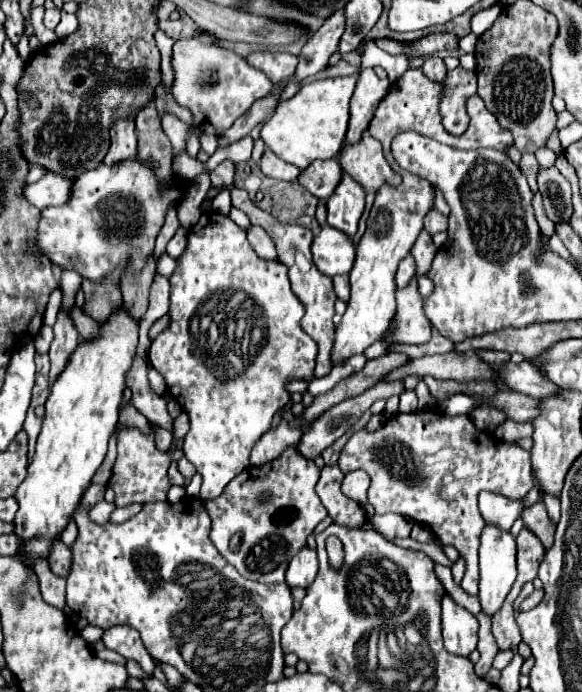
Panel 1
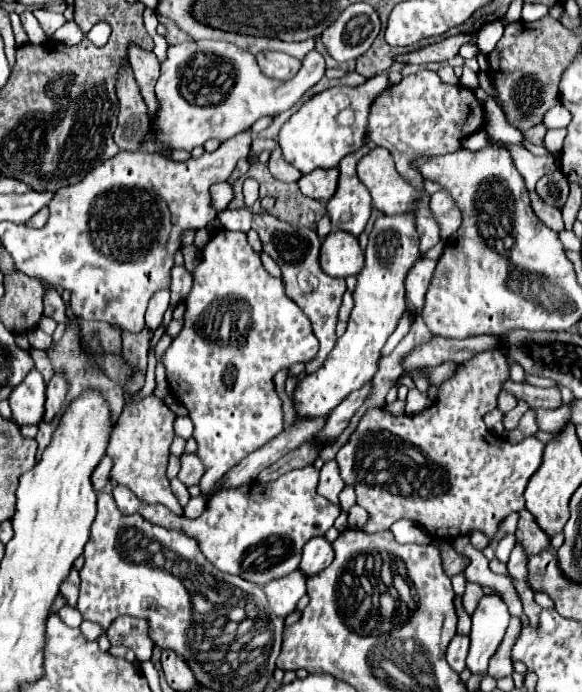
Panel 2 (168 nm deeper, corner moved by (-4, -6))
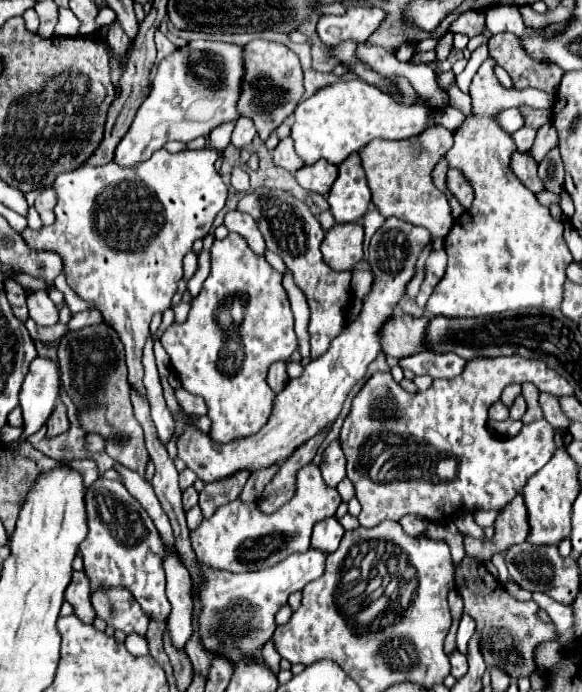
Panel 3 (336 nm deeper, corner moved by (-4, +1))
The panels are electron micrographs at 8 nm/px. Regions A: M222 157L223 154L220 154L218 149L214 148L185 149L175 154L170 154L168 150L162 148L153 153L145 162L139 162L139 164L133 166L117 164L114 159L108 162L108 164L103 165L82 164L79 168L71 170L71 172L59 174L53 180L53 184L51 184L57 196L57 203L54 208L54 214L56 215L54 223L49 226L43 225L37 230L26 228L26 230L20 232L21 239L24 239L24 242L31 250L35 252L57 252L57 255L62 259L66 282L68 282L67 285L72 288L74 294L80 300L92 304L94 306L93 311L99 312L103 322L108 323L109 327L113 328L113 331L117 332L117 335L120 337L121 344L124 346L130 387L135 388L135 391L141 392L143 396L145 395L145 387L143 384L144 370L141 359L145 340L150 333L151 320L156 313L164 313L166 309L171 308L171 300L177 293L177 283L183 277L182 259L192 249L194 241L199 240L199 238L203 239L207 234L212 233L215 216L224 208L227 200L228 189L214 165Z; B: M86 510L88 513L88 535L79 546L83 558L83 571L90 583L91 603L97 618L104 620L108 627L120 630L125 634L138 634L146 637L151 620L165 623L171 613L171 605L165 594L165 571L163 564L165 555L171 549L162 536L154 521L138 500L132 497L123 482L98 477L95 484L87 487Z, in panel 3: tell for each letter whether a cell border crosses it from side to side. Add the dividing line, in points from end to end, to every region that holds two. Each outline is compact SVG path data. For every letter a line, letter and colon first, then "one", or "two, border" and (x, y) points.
A: one
B: two, border (91, 593), (121, 586), (151, 619)

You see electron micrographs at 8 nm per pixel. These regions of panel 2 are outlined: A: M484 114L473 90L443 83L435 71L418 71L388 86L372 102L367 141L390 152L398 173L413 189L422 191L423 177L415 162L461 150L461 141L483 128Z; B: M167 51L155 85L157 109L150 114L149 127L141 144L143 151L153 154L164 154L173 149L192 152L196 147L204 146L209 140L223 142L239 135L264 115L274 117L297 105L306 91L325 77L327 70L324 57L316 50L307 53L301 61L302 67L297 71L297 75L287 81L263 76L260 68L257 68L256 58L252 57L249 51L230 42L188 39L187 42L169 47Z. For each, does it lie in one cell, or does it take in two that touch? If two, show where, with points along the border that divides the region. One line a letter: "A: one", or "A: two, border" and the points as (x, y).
A: one
B: one

